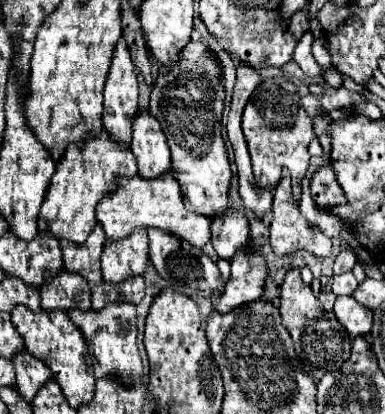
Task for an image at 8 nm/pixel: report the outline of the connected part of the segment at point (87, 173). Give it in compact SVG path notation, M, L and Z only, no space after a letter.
M102 128L102 132L82 144L70 144L62 158L56 162L56 172L50 180L46 200L42 202L38 216L38 230L44 236L66 238L82 244L96 224L94 208L98 200L114 188L116 176L134 176L138 172L134 154L130 148L114 142L114 138Z

